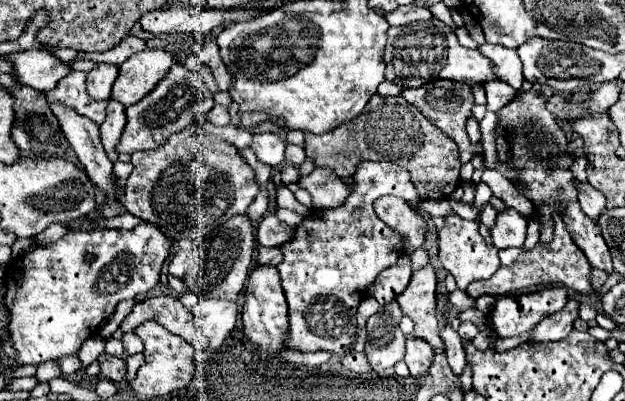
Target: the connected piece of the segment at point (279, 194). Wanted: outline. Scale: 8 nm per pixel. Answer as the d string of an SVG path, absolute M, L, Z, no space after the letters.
M280 183L280 185L276 187L276 201L278 201L278 207L292 209L292 211L300 213L302 217L310 213L310 209L308 209L308 207L304 207L302 203L298 203L298 201L296 201L296 197L288 191L288 185L286 185L286 183Z

